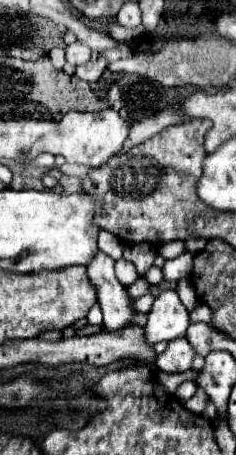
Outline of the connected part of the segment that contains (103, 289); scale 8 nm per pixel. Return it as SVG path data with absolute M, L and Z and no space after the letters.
M97 253L97 257L87 265L87 273L97 287L99 305L103 309L103 325L109 331L127 327L137 311L133 307L135 299L129 295L127 287L121 285L113 273L113 259L105 253Z

